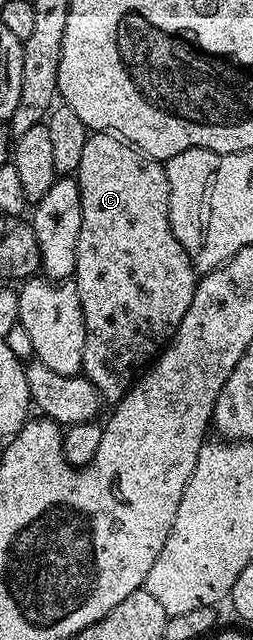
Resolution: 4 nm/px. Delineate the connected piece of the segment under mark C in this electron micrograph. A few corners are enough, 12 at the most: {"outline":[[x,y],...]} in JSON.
{"outline":[[109,132],[76,179],[82,372],[117,402],[196,269],[165,167]]}

